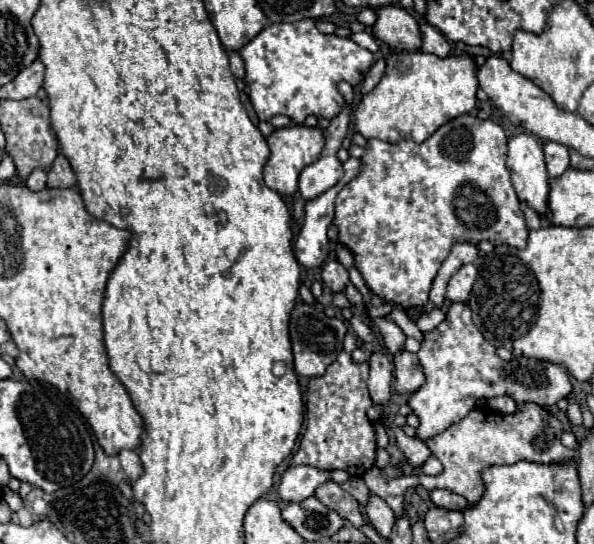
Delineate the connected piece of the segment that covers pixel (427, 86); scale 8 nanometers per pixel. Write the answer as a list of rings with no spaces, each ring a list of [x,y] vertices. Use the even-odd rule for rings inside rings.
[[[395,51],[385,59],[387,67],[379,85],[367,93],[353,113],[355,129],[367,139],[395,143],[411,137],[425,141],[447,121],[471,113],[477,105],[477,65],[473,57],[449,55],[445,59],[419,51]]]

